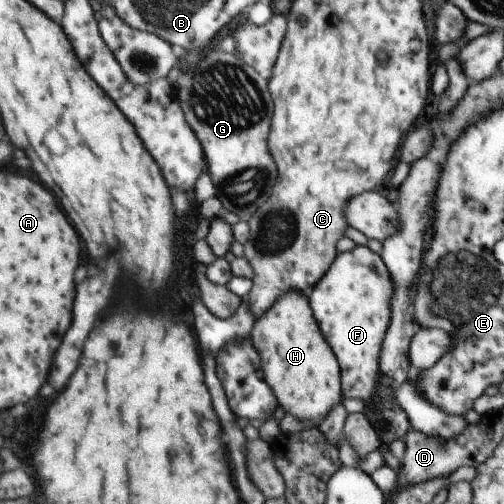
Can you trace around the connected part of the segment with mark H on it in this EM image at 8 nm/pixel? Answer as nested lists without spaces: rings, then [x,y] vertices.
[[[290,290],[263,317],[257,318],[251,336],[263,358],[263,369],[268,383],[278,396],[279,407],[300,420],[318,421],[327,417],[344,399],[343,374],[339,368],[337,356],[334,350],[331,350],[329,342],[319,328],[309,304],[308,293]]]

